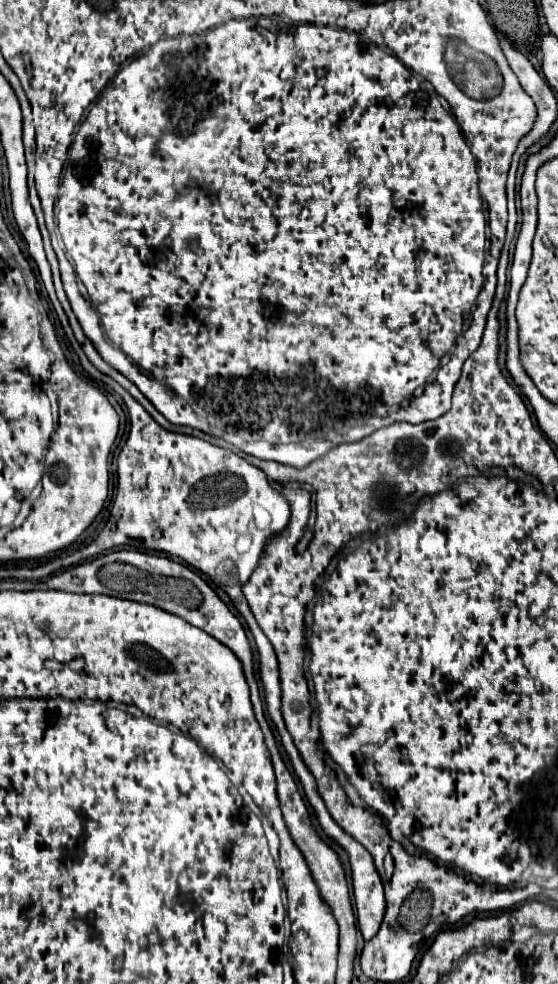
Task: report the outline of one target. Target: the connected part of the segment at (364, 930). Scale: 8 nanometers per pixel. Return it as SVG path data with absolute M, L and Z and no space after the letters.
M301 780L303 784L303 790L307 794L307 800L311 802L311 806L315 808L317 812L317 818L323 826L323 830L337 842L341 844L347 852L349 852L349 860L351 860L351 876L353 876L353 890L355 890L355 906L357 906L357 924L359 924L359 930L363 934L365 940L371 940L377 932L379 932L379 926L383 922L383 916L385 916L385 908L387 908L387 902L385 902L385 890L383 890L383 882L379 878L379 872L373 864L373 858L369 856L369 852L357 842L353 840L351 834L347 834L345 830L341 830L341 826L331 818L331 814L327 812L325 808L325 802L317 790L317 782L315 780Z

